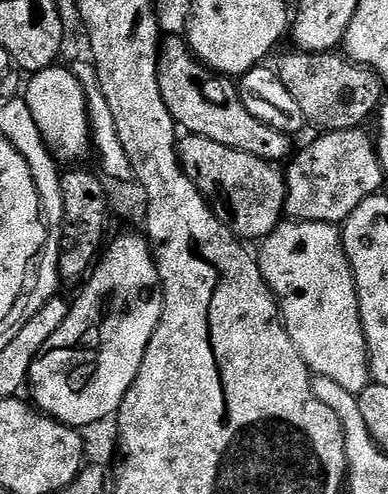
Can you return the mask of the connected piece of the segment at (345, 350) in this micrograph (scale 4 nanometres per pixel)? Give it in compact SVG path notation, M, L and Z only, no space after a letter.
M282 221L275 232L260 243L259 261L261 271L281 308L291 308L294 312L309 310L309 334L293 334L295 344L314 375L326 378L339 384L347 392L358 396L371 383L369 368L369 345L365 339L365 328L361 322L361 304L357 299L357 280L353 268L345 254L345 243L340 229L333 228L329 234L329 263L325 263L325 230L324 222Z

